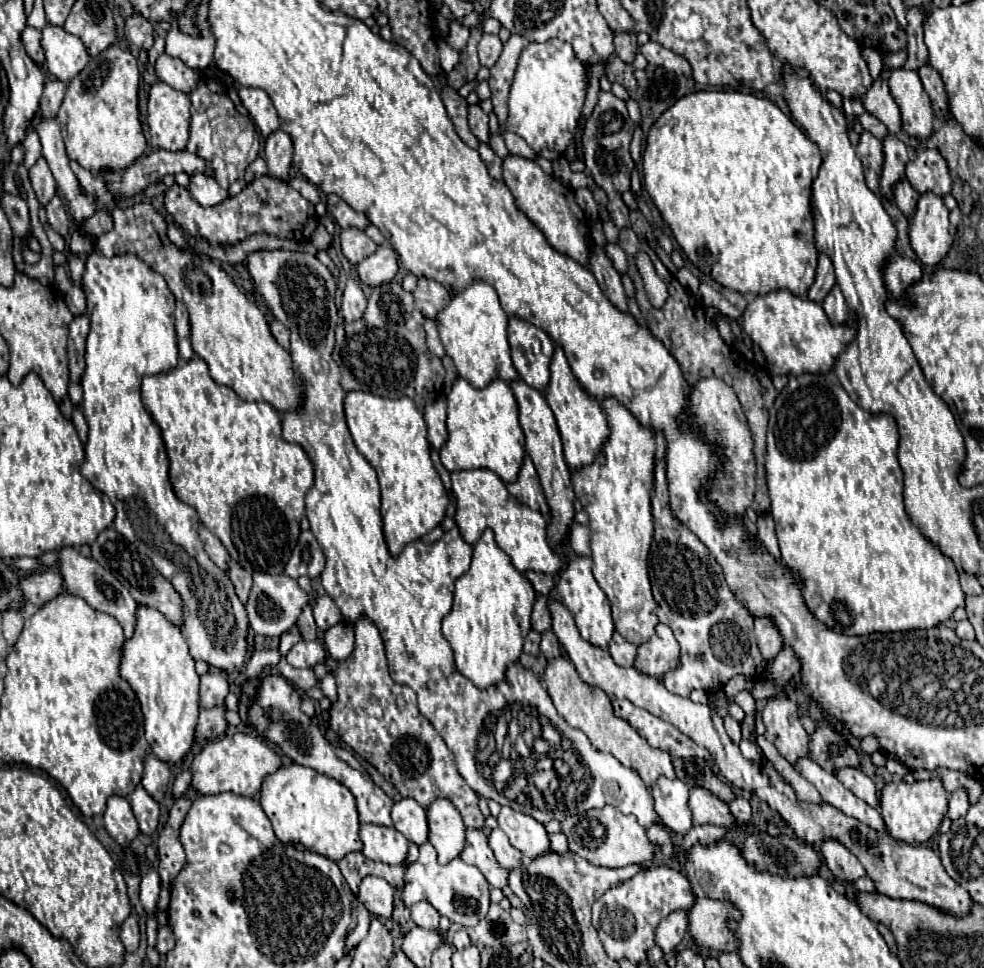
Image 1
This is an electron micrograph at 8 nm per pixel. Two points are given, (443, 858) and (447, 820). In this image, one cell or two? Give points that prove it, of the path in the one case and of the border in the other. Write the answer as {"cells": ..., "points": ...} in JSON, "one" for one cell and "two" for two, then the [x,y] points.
{"cells":"one","points":[[449,839]]}

